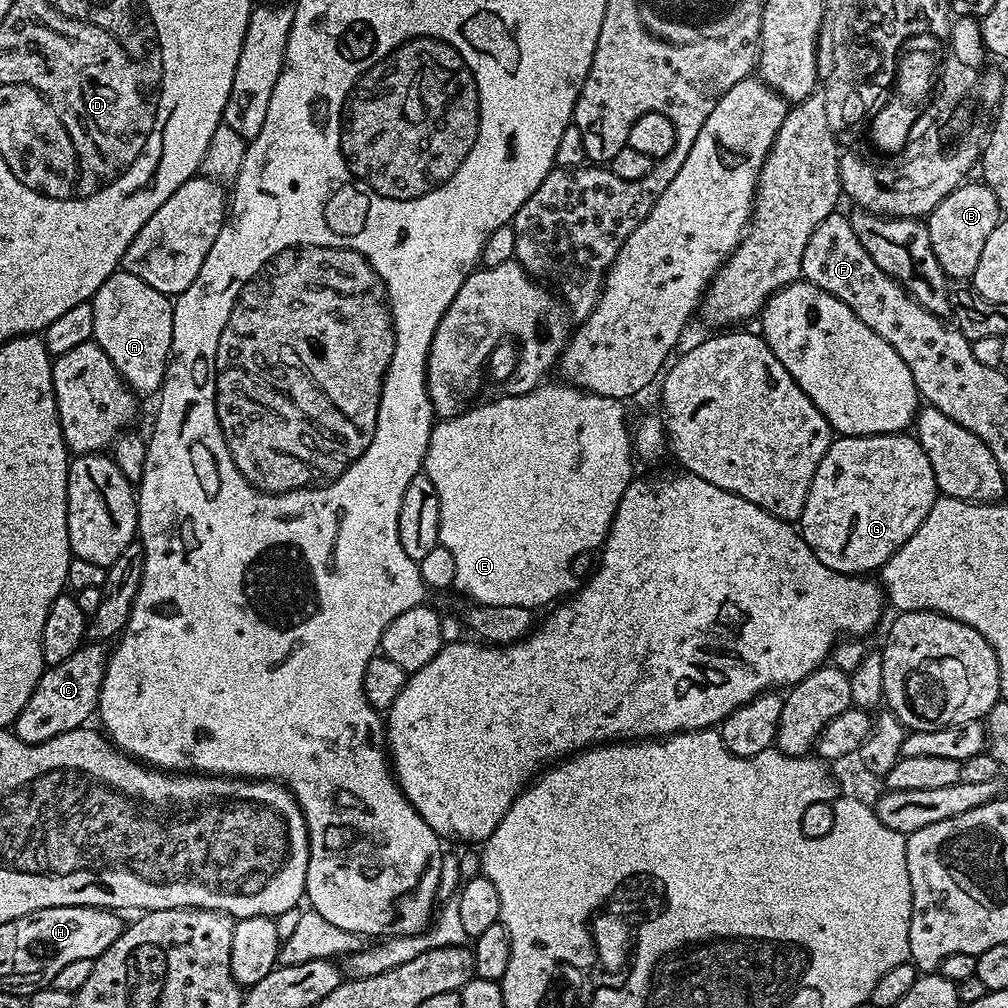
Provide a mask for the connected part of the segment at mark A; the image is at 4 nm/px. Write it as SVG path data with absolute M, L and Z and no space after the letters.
M117 270L102 282L90 303L94 316L91 339L114 362L120 377L137 394L159 393L172 355L173 301L154 286L146 286L142 278Z

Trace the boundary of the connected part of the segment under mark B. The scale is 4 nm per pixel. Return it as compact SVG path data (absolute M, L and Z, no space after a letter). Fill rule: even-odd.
M965 182L953 190L948 197L934 210L929 212L926 223L930 230L930 246L934 246L934 258L938 258L938 266L942 266L949 281L967 281L978 266L978 258L982 258L982 250L986 246L986 238L994 234L996 225L1002 219L1002 213L994 194L983 182Z

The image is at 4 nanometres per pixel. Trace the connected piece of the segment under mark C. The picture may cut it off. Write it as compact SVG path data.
M88 642L70 654L66 662L47 665L34 686L34 694L30 694L30 702L26 702L18 714L14 725L16 737L27 744L41 744L50 742L50 738L58 734L85 727L100 707L102 678L109 655L109 649L103 643Z

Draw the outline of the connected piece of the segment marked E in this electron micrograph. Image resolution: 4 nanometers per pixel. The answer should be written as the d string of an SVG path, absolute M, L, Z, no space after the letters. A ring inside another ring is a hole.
M567 382L548 383L541 383L540 387L535 388L533 392L527 392L521 396L507 394L508 396L502 397L501 400L492 400L489 404L477 403L475 406L469 407L468 411L460 416L455 416L449 420L440 420L432 425L422 472L423 475L430 478L430 482L434 482L434 490L438 490L440 543L446 546L446 550L450 550L450 554L454 554L454 562L458 562L455 591L465 592L476 604L522 606L523 608L539 610L543 604L549 603L548 605L551 605L553 602L567 597L578 584L578 577L572 573L574 558L578 554L592 552L603 545L604 539L608 537L614 514L618 510L618 502L622 498L628 483L634 479L634 471L632 472L634 453L630 424L624 421L625 405L614 398L606 398L593 392L586 392L584 389L577 388Z

